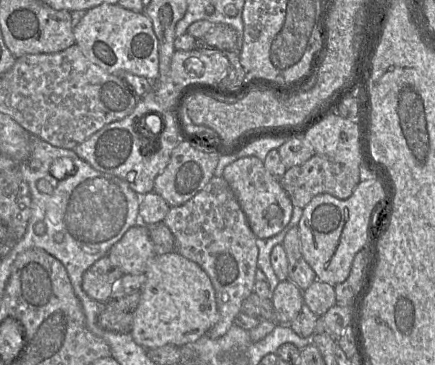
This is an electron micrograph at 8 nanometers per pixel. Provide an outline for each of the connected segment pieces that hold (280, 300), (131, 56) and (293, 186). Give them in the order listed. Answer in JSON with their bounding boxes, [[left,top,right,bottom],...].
[[273,279,304,326],[74,4,159,81],[280,154,360,208]]

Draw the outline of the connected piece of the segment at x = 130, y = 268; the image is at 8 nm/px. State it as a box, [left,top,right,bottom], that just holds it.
[106,223,155,274]

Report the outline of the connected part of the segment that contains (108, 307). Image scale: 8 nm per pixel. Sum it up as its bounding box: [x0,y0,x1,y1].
[98,291,140,333]

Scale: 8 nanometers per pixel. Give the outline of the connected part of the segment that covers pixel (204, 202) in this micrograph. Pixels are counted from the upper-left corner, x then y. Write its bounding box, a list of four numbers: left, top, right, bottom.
[163,176,258,339]

